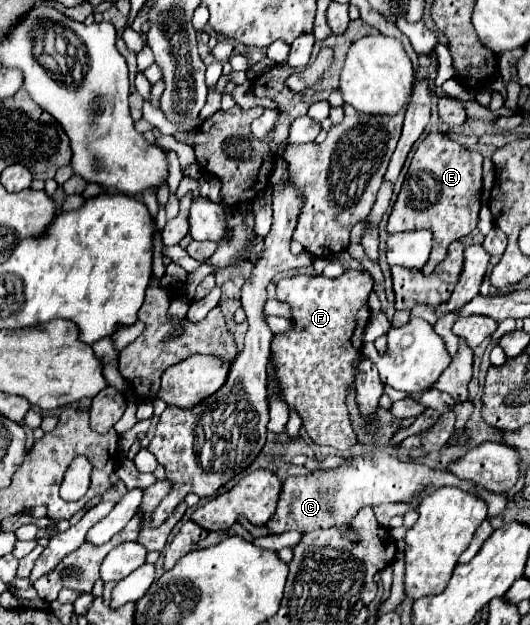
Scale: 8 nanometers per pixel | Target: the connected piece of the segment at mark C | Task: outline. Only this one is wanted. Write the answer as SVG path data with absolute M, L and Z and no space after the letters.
M368 448L362 454L352 454L346 458L344 464L338 468L326 468L310 472L308 476L292 476L282 484L280 500L276 514L268 520L268 528L274 534L282 534L288 530L298 530L302 534L312 532L316 528L326 530L328 526L334 526L350 538L350 542L358 542L358 534L350 530L350 522L354 514L362 506L378 506L388 502L412 502L414 496L420 492L438 490L442 486L456 486L460 490L466 490L470 494L476 494L488 504L488 518L502 516L508 496L506 494L494 494L488 490L478 488L470 480L460 480L454 474L446 470L430 470L426 464L418 462L402 462L394 452L382 450L382 448Z

